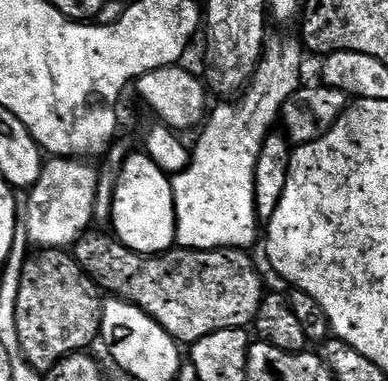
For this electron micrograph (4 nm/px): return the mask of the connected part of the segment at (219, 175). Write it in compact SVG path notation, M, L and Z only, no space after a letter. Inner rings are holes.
M270 37L268 39L265 52L261 56L261 63L253 73L252 82L245 87L239 100L225 100L220 103L222 106L212 107L200 131L202 134L198 136L197 143L192 143L190 162L181 172L172 175L177 234L180 243L188 243L185 241L188 240L189 233L193 233L192 245L199 250L245 250L253 248L249 246L255 245L256 242L258 245L259 215L255 200L257 183L255 164L259 160L259 148L265 137L278 125L281 109L287 104L287 100L291 100L293 93L300 90L303 85L303 79L301 79L303 46L296 37L293 38Z

